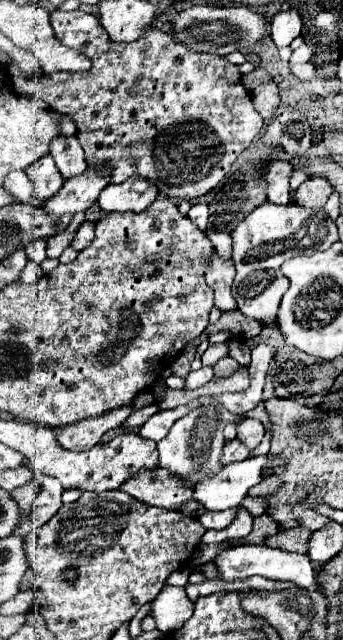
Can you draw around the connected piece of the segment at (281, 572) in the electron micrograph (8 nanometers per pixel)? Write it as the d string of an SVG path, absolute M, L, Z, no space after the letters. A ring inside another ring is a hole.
M232 546L222 550L216 556L216 566L220 570L222 580L236 580L236 578L248 578L248 576L264 576L268 580L280 580L280 582L292 582L300 588L310 588L314 584L314 568L306 554L298 552L286 552L280 548L268 548L268 546Z

